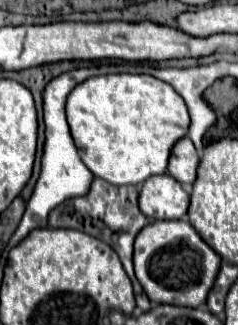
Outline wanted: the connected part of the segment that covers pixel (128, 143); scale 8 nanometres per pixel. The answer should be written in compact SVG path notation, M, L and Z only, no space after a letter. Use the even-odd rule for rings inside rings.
M117 73L91 77L77 85L67 99L67 123L83 163L95 177L101 177L111 185L141 185L153 175L167 173L171 149L179 139L187 137L191 117L183 97L169 83L163 83L153 75Z

